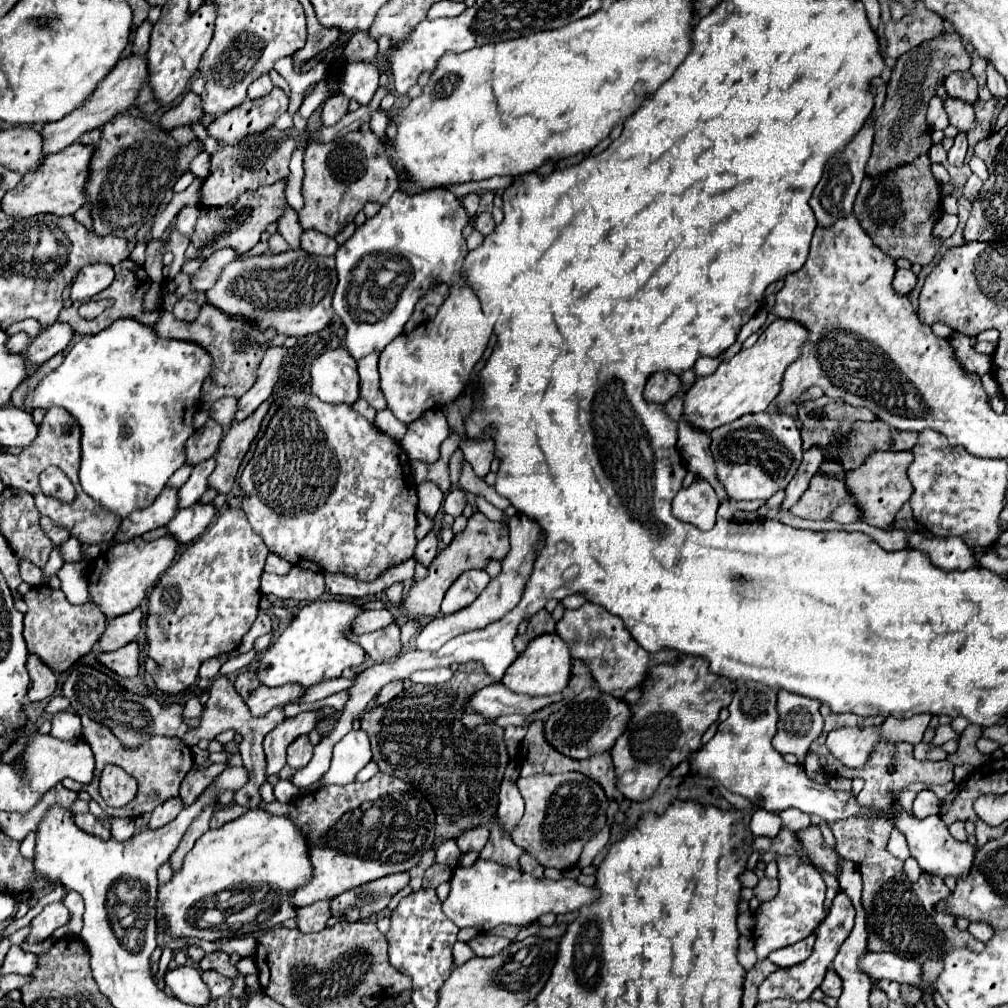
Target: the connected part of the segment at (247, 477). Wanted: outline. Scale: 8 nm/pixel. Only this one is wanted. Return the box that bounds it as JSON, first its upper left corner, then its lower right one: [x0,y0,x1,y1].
[239,392,417,582]

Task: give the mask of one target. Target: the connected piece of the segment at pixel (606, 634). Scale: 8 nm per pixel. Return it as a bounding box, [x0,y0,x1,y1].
[557,602,679,698]

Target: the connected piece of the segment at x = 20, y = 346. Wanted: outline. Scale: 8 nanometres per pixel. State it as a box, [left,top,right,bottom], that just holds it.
[7,332,31,354]

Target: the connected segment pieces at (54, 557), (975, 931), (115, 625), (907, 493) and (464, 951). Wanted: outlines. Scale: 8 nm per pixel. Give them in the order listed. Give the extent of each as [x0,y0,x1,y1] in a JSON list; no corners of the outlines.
[[43,546,65,584],[969,922,993,942],[97,608,143,652],[847,452,913,530],[453,942,475,966]]

